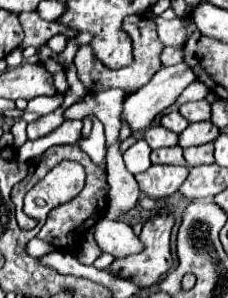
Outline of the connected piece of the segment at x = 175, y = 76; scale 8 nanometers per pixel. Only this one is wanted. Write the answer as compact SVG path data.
M186 63L162 67L150 79L150 83L140 87L124 101L122 123L126 123L132 133L146 129L152 125L154 117L168 109L180 91L184 91L184 87L188 87L192 81L196 81L196 75Z

